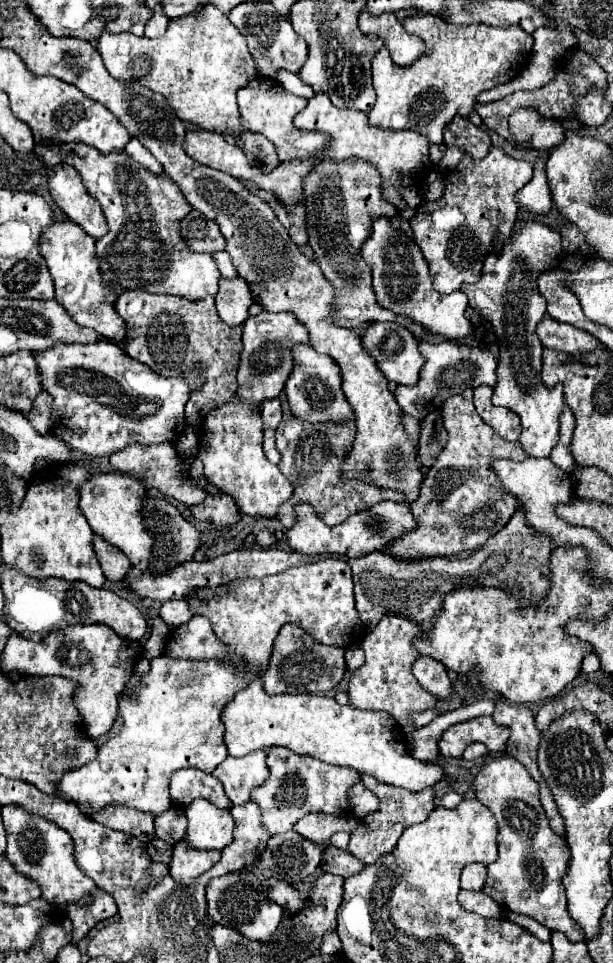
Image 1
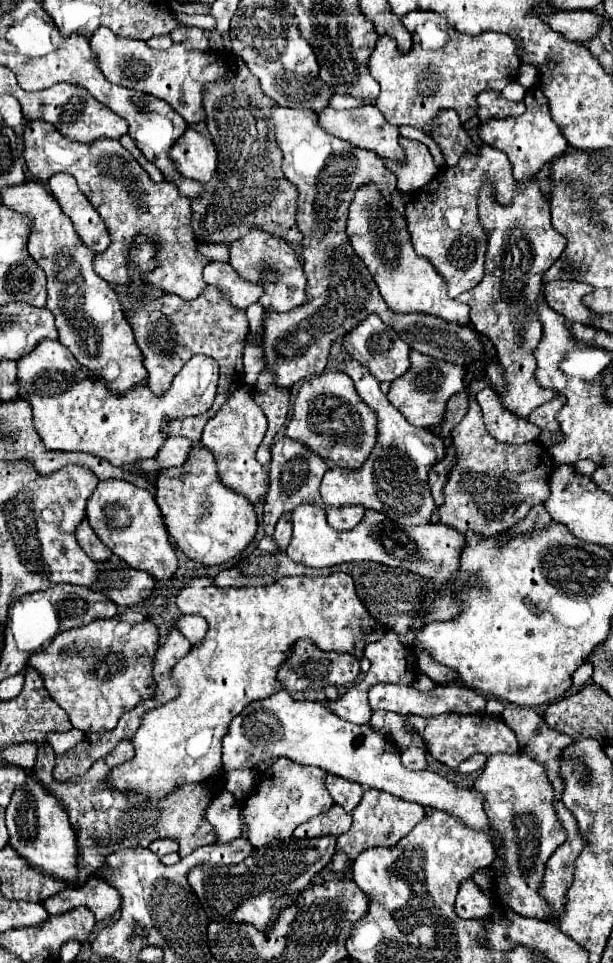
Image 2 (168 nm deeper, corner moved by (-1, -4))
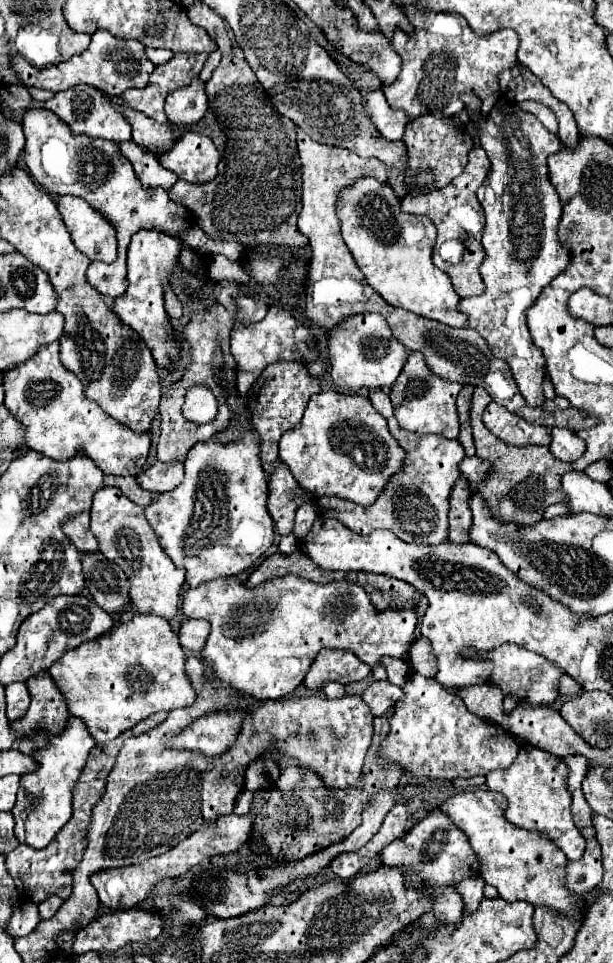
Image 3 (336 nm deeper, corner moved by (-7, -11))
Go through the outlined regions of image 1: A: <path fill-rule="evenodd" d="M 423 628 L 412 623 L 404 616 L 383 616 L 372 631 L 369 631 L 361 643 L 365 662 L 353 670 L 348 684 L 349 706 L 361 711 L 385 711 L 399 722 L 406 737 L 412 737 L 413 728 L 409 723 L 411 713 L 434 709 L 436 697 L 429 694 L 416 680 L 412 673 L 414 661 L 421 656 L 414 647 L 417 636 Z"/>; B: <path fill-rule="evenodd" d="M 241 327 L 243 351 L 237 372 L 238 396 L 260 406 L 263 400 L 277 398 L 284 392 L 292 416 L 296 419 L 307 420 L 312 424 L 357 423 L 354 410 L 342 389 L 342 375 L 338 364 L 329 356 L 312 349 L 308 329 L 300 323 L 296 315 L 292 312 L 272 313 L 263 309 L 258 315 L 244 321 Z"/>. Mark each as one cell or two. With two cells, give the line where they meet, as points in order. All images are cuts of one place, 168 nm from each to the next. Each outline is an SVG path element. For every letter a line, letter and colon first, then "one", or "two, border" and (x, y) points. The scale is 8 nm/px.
A: one
B: two, border (309, 345), (301, 343), (291, 348), (294, 362), (284, 391)

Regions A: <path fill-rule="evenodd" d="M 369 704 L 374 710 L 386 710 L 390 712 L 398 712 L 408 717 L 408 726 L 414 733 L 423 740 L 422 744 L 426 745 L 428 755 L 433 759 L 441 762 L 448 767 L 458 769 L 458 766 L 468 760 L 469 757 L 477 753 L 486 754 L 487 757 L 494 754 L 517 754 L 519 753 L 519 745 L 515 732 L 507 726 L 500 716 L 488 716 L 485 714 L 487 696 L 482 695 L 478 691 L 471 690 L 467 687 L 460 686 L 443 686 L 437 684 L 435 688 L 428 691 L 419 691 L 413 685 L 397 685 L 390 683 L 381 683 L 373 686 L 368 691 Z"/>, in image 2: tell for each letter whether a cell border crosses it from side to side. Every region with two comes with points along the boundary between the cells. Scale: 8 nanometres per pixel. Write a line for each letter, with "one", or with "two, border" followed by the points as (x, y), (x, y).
A: two, border (484, 713), (443, 713), (430, 717), (409, 714), (407, 716)

